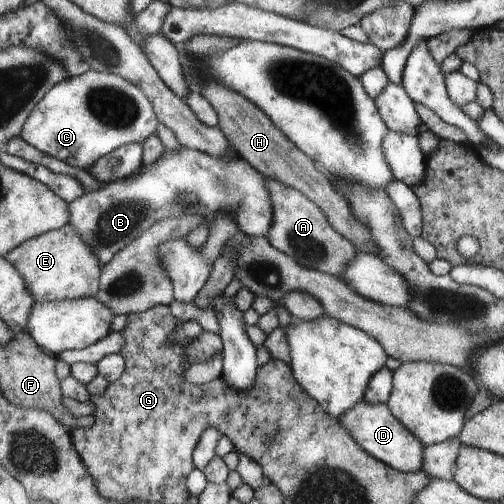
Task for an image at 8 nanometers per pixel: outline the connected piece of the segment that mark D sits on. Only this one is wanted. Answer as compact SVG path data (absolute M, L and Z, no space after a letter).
M360 400L350 411L340 416L340 422L348 432L355 436L359 444L364 448L364 452L375 456L376 460L391 465L392 468L400 472L416 472L422 470L424 466L424 456L426 456L426 446L423 441L410 432L408 428L395 417L391 408L386 403L372 404L366 400Z

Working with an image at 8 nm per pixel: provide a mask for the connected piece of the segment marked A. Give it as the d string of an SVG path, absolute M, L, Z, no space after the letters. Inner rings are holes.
M267 179L267 186L270 190L272 208L274 208L272 226L266 232L267 239L288 256L294 256L296 262L306 268L312 268L330 276L342 276L348 264L355 259L357 254L355 245L332 228L323 210L310 198L304 196L300 190L289 188L271 179Z

